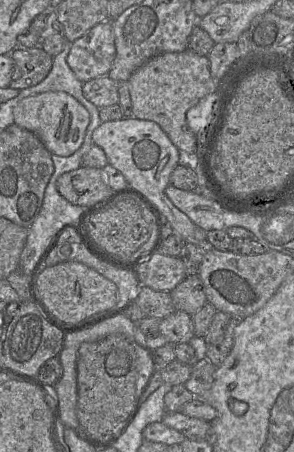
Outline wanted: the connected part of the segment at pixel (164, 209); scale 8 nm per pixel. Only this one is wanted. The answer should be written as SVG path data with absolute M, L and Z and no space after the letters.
M134 117L118 121L102 122L93 131L92 140L94 145L100 147L105 152L108 164L120 171L130 186L143 192L160 209L164 218L171 225L173 233L181 236L186 242L202 245L204 248L210 245L207 240L207 231L196 225L165 194L165 188L170 184L170 175L179 162L179 150L157 123Z

